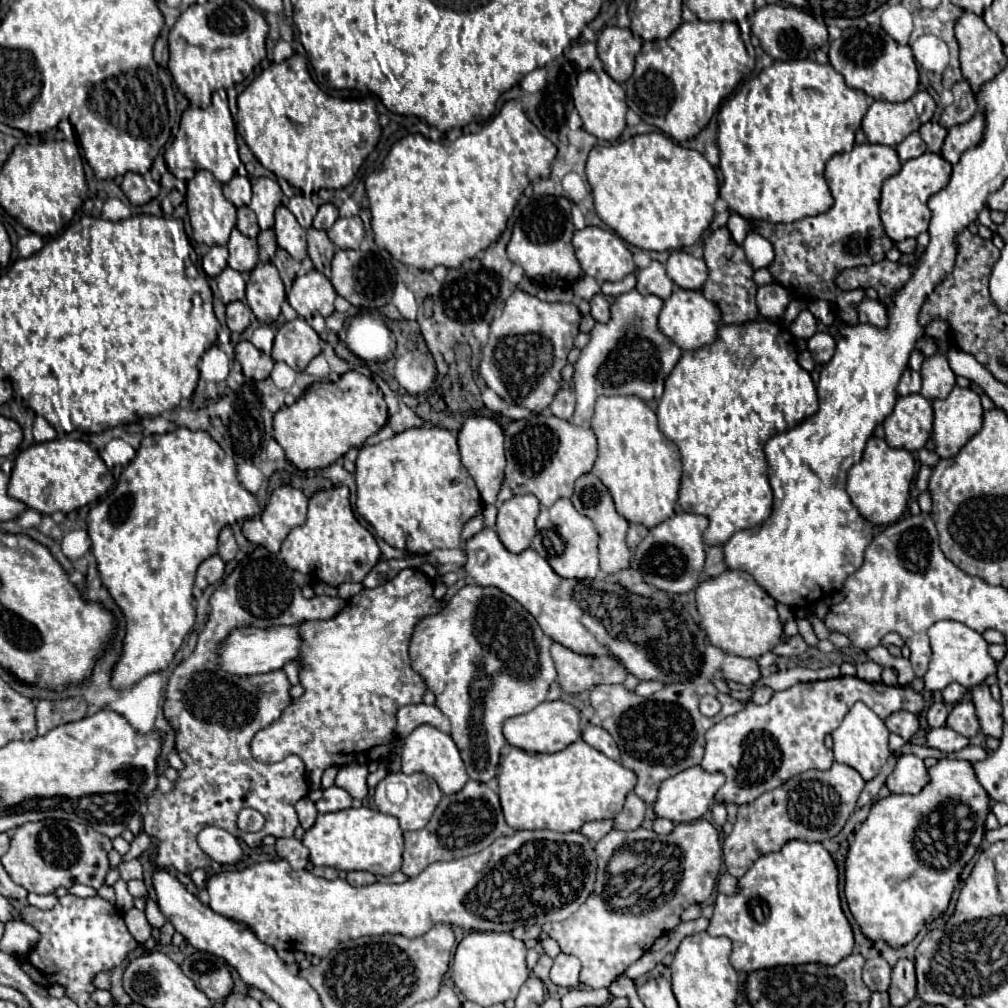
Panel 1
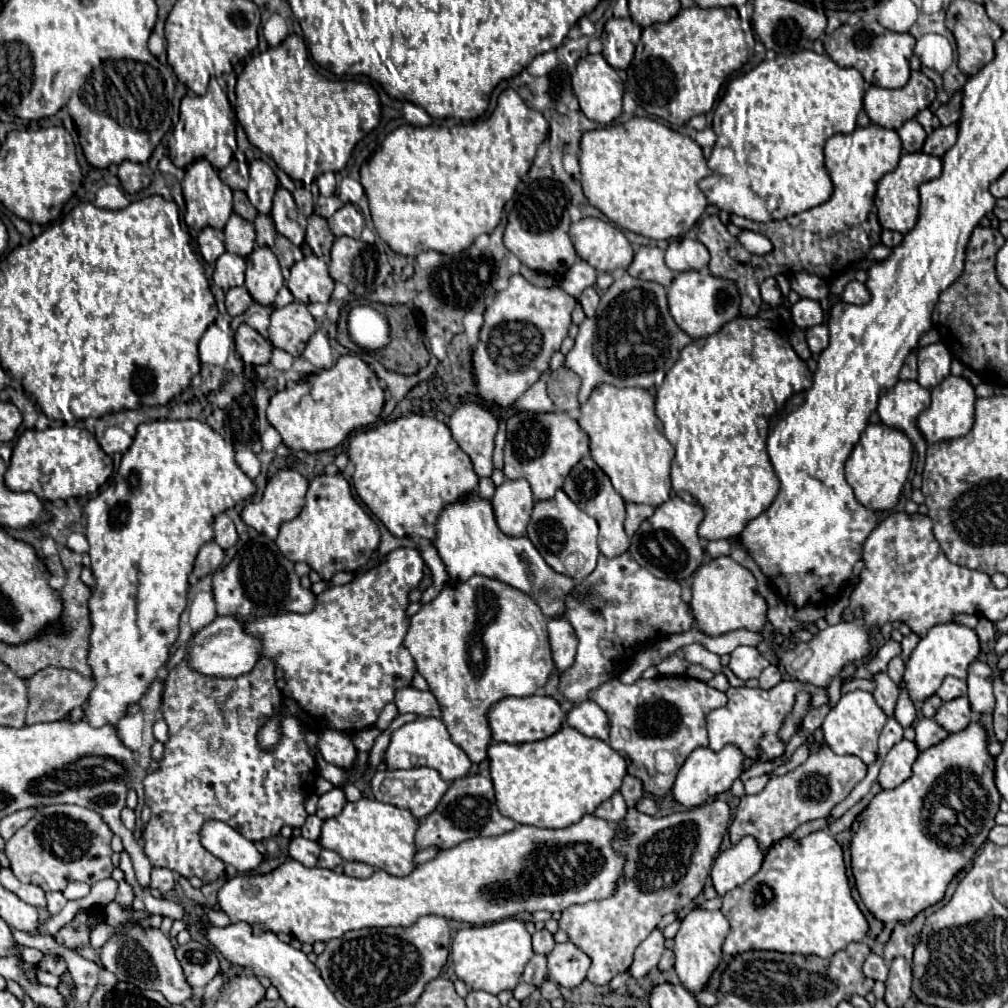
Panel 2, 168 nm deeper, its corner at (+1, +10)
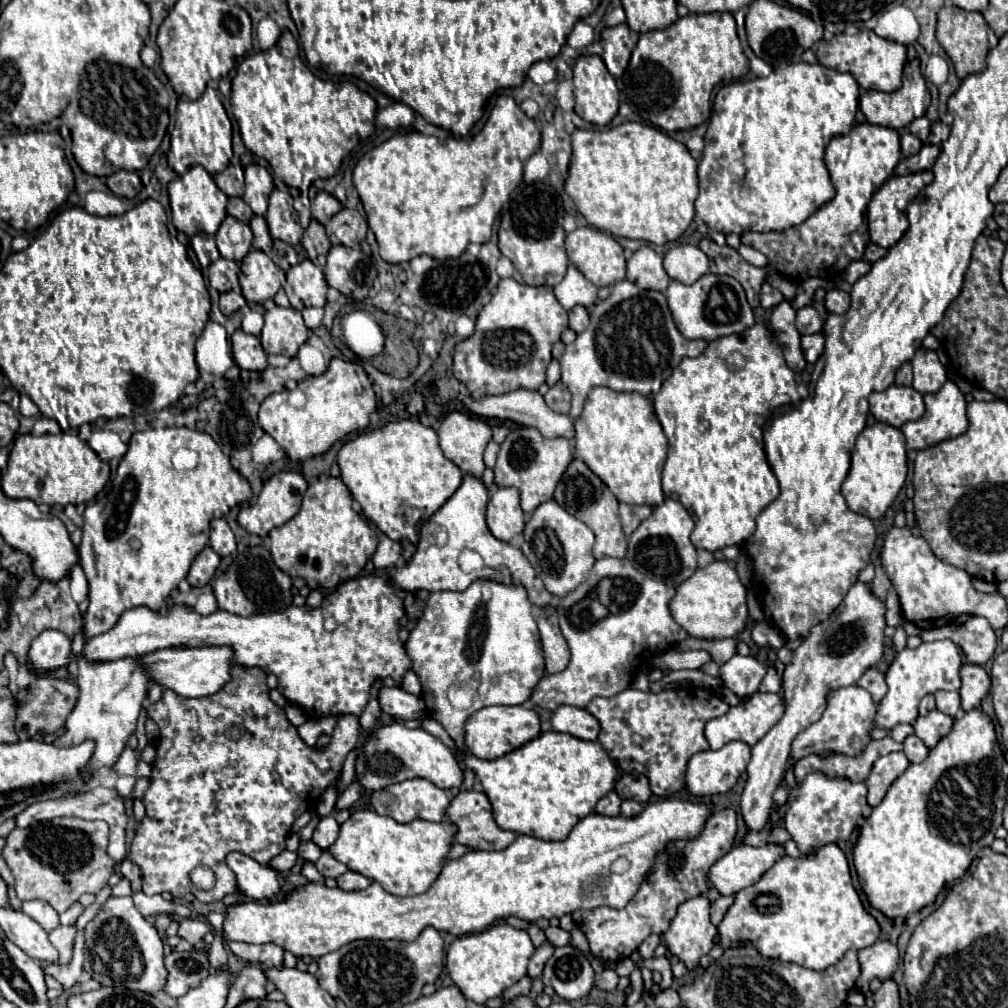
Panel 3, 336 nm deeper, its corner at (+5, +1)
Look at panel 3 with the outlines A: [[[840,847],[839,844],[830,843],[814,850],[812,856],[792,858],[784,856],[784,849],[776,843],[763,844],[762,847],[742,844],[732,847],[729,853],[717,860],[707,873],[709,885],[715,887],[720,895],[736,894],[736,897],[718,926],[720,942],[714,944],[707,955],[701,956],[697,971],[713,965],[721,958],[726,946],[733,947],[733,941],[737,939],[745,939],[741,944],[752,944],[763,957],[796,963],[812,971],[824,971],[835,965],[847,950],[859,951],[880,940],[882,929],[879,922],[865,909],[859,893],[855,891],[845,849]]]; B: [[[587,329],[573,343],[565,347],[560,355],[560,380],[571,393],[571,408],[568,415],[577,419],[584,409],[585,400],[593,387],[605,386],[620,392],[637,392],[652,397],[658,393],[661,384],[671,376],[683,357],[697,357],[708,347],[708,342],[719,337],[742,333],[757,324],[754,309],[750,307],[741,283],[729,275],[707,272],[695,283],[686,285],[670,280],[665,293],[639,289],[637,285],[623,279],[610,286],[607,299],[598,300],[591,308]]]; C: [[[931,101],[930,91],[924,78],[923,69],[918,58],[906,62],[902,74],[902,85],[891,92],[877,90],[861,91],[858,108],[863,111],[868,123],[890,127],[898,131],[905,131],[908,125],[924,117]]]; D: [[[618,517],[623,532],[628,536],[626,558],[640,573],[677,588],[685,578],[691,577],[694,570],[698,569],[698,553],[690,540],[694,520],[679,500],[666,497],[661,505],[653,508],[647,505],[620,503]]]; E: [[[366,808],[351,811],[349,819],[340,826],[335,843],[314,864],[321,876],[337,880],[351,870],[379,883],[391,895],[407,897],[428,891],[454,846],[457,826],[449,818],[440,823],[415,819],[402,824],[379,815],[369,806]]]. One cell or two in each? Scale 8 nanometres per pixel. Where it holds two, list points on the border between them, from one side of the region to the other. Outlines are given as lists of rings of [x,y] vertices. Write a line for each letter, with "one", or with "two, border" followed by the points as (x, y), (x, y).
A: two, border (783, 856), (753, 884), (745, 886), (736, 894)
B: two, border (665, 293), (668, 309), (676, 328), (687, 338), (702, 338), (707, 342)
C: one
D: two, border (652, 508), (650, 513), (629, 536)
E: two, border (328, 852), (339, 860), (349, 869)

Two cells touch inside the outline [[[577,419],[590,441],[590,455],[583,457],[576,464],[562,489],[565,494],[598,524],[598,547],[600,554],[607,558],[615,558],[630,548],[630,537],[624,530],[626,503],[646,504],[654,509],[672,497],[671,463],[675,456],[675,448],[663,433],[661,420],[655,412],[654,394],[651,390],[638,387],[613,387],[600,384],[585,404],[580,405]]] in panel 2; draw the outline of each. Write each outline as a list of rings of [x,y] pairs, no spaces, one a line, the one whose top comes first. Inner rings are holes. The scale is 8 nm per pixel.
[[[600,384],[587,402],[580,405],[579,413],[579,424],[589,436],[591,458],[607,474],[625,503],[646,504],[657,509],[672,497],[671,463],[675,448],[663,433],[651,390]]]
[[[590,455],[583,457],[573,467],[569,475],[567,475],[562,489],[581,510],[595,518],[598,524],[598,547],[600,554],[607,558],[615,558],[615,556],[628,552],[630,537],[627,537],[624,530],[626,503],[613,488],[607,474],[597,466],[597,463],[593,461]]]

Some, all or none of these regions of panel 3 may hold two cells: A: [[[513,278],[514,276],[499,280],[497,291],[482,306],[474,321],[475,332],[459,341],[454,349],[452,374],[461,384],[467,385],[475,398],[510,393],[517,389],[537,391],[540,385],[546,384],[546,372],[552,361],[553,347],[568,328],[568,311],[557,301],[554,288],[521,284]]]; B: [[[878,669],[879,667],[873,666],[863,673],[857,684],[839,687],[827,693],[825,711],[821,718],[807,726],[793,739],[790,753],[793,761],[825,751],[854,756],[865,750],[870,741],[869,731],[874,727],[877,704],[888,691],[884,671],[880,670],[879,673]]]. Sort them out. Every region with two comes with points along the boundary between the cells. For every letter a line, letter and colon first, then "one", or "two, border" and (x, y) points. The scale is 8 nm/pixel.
A: one
B: two, border (855, 684), (862, 686), (876, 704)

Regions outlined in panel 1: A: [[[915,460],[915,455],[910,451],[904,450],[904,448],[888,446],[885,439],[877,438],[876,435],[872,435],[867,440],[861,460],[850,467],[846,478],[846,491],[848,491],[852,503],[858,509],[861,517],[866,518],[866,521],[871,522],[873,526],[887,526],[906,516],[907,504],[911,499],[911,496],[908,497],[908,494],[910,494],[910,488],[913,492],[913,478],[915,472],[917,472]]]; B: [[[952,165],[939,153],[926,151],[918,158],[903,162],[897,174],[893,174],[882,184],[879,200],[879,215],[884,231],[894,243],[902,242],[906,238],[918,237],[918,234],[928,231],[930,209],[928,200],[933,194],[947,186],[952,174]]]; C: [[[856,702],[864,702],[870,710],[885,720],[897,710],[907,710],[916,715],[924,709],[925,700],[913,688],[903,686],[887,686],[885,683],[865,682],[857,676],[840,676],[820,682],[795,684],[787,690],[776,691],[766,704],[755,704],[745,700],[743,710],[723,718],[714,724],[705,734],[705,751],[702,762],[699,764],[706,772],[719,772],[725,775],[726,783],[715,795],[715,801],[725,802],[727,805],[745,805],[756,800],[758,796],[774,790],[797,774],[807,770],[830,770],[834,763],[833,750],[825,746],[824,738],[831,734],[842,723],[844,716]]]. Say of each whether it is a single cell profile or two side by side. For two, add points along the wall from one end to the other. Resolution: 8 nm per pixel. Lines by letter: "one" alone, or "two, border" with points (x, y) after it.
A: one
B: one
C: one

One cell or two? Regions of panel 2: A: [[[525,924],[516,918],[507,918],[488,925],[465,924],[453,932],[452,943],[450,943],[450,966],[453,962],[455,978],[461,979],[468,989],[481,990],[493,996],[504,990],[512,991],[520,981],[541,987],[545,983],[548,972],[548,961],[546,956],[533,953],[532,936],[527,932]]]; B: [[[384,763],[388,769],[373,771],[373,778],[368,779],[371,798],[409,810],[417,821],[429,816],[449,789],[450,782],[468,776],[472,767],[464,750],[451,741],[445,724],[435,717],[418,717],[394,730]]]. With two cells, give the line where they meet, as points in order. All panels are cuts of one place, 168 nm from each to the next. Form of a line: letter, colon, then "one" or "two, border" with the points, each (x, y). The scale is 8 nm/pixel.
A: two, border (534, 954), (524, 966), (521, 974), (522, 980)
B: two, border (388, 769), (415, 766), (432, 767), (444, 781), (449, 783)

